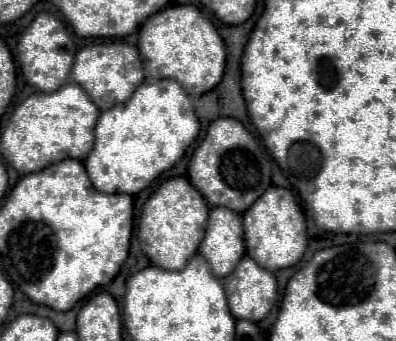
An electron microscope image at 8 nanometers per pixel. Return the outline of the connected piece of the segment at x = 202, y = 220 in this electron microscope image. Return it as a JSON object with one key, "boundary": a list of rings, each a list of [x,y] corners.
{"boundary":[[[173,177],[159,184],[144,204],[138,220],[138,242],[142,252],[152,264],[164,270],[182,270],[196,254],[202,238],[210,208],[202,194],[194,188],[187,177]]]}

